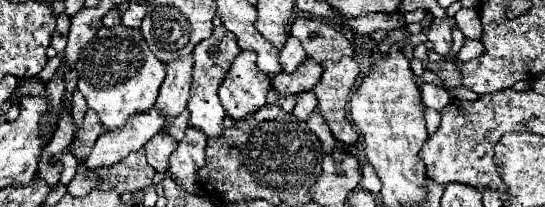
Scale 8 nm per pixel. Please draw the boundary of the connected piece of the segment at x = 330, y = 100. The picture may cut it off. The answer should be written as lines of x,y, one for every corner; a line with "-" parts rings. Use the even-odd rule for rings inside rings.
353,58
329,62
323,64
323,76
319,84
313,88
319,100
319,114
329,124
333,136
345,146
353,146
359,138
353,124
347,120
347,100
357,74
359,66

